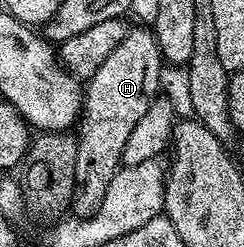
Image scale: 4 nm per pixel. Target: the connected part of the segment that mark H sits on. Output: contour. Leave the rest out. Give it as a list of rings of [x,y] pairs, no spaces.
[[[130,27],[127,38],[99,66],[99,70],[87,81],[83,92],[83,111],[79,117],[75,178],[77,189],[73,191],[72,211],[78,217],[90,217],[103,202],[104,192],[119,168],[121,155],[131,130],[135,130],[139,118],[147,112],[147,106],[158,95],[160,70],[163,65],[157,39],[148,27]]]

